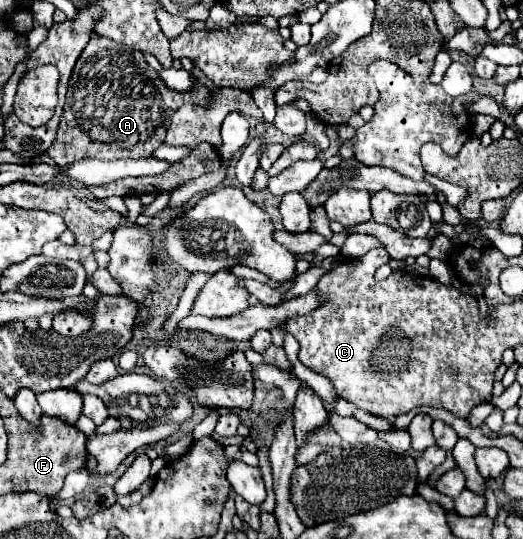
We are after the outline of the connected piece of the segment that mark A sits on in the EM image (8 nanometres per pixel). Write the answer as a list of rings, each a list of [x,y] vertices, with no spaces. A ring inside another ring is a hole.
[[[92,35],[72,71],[58,135],[48,155],[56,165],[66,167],[78,159],[98,157],[98,151],[112,151],[112,147],[118,147],[119,155],[111,160],[137,158],[130,153],[142,153],[144,143],[143,157],[151,157],[165,141],[170,111],[182,103],[206,103],[206,99],[210,99],[208,87],[198,85],[186,93],[176,93],[158,79],[140,51]]]

